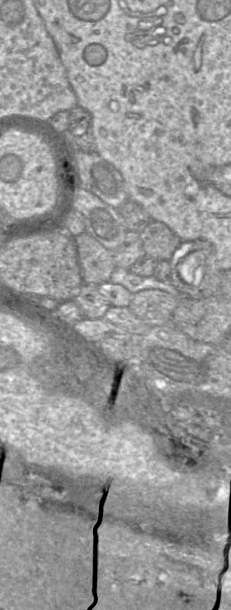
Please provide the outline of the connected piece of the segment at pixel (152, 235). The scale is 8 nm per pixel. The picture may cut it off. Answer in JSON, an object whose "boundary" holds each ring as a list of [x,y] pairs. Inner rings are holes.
{"boundary":[[[155,220],[139,233],[145,255],[155,260],[168,261],[181,241],[166,224]]]}

